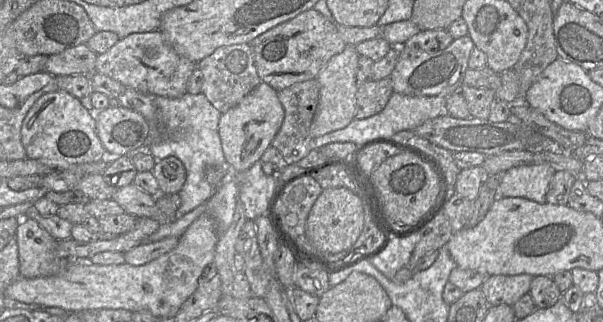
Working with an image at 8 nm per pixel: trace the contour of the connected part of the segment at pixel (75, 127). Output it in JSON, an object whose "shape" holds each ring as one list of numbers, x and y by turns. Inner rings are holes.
{"shape":[[56,90,40,96,25,116,21,140,26,158,51,167,67,169,75,164,106,159,106,150,97,134,95,111,85,108,80,99]]}

